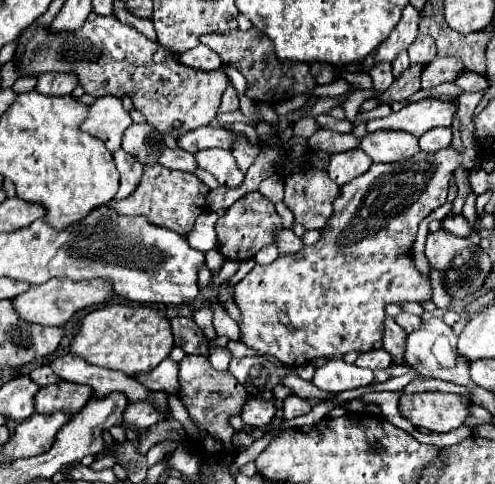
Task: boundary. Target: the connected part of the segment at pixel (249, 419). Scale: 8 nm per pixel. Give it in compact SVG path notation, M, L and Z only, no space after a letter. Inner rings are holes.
M253 398L253 400L245 402L243 410L241 410L243 422L247 426L253 426L253 428L261 428L261 426L271 424L273 416L275 416L275 404L271 400Z

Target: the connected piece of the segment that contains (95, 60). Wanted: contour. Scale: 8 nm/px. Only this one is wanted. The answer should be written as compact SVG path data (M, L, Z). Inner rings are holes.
M91 12L89 18L85 20L83 28L77 32L59 32L51 34L47 28L39 28L37 24L29 26L21 36L19 36L19 46L17 46L17 64L23 76L39 76L45 72L75 72L79 78L79 84L85 88L87 94L93 96L123 96L123 92L131 94L133 108L143 112L147 122L159 132L159 134L171 134L179 138L185 132L191 132L193 128L207 126L215 116L217 108L221 104L221 96L229 86L229 78L223 68L213 70L213 72L203 72L189 68L175 60L173 52L167 48L159 46L157 42L147 40L143 34L139 34L135 28L129 28L127 24L121 24L113 14L101 16ZM179 120L181 128L171 128L171 124Z

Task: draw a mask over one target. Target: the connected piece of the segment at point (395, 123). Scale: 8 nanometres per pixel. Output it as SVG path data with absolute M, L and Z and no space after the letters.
M425 98L421 102L409 104L401 108L399 112L389 114L387 118L369 120L367 132L377 130L403 130L413 136L421 136L431 128L437 126L451 126L453 112L457 110L457 104L451 100L437 100L437 98Z

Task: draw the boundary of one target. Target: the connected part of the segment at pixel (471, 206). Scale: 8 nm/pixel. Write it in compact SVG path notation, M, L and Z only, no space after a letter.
M474 192L469 194L469 198L467 198L467 202L465 202L465 208L463 208L463 216L465 216L466 220L469 220L471 224L475 224L477 222L477 208L475 207L477 195Z

